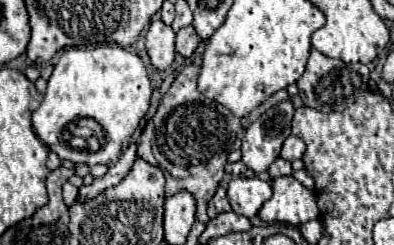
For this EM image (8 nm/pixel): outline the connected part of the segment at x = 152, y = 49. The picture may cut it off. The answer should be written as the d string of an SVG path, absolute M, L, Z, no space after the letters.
M154 19L148 33L146 33L146 51L150 55L150 63L158 69L164 71L172 65L174 61L174 29L166 27L160 19Z

